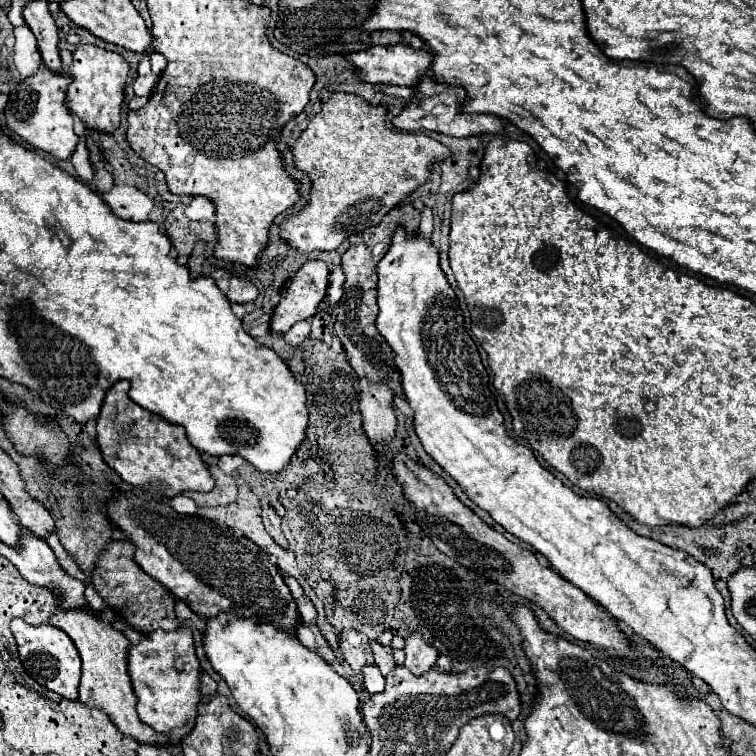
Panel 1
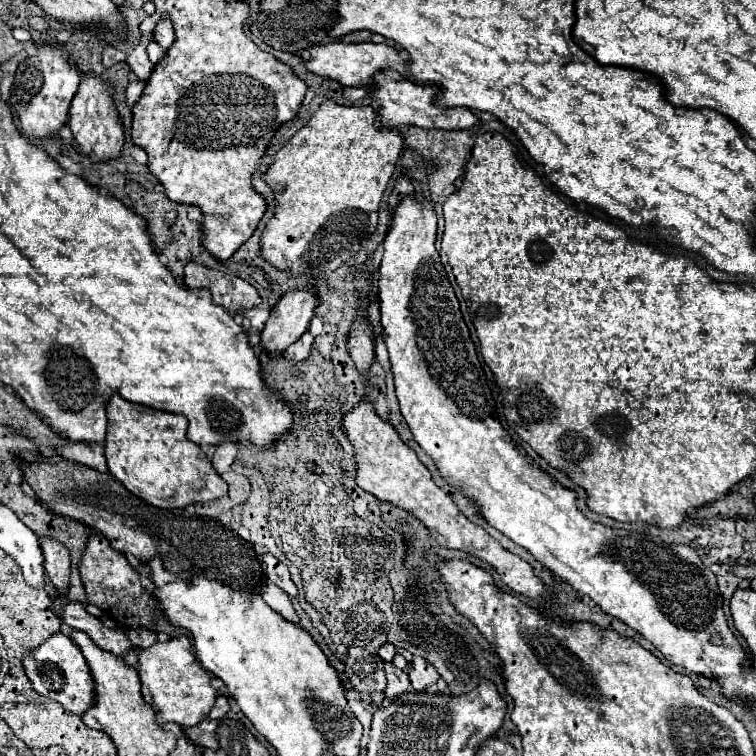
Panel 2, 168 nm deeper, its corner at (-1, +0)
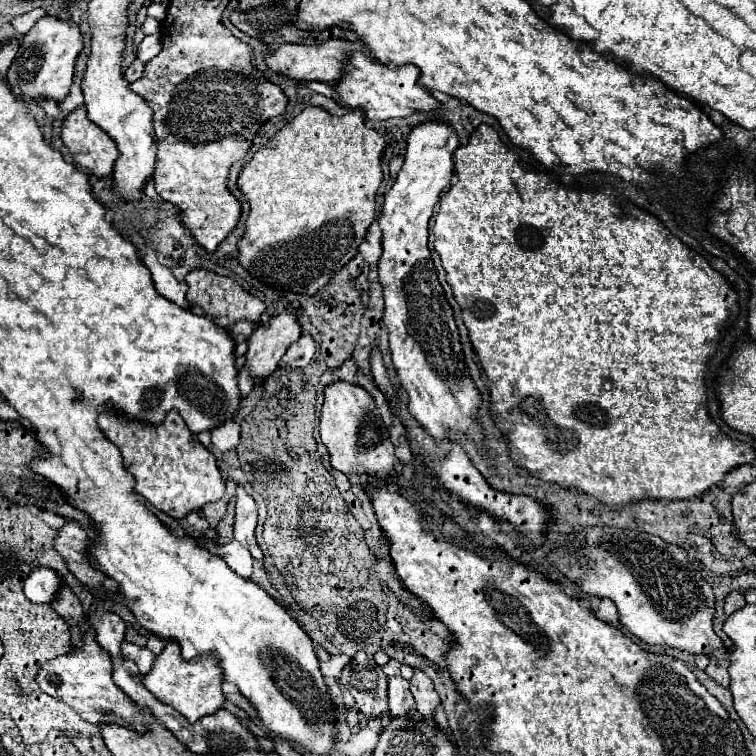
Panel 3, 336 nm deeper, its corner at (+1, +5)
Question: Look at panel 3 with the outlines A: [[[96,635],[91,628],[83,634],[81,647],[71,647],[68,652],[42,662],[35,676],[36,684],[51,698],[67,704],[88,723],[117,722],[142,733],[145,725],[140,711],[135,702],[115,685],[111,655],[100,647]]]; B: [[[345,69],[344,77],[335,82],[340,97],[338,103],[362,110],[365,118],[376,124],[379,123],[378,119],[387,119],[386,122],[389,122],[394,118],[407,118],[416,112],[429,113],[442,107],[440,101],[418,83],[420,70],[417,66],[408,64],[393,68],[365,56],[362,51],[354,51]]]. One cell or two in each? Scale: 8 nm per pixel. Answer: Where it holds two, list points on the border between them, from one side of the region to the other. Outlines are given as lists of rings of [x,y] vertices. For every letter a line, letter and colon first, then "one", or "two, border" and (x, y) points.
A: one
B: one

